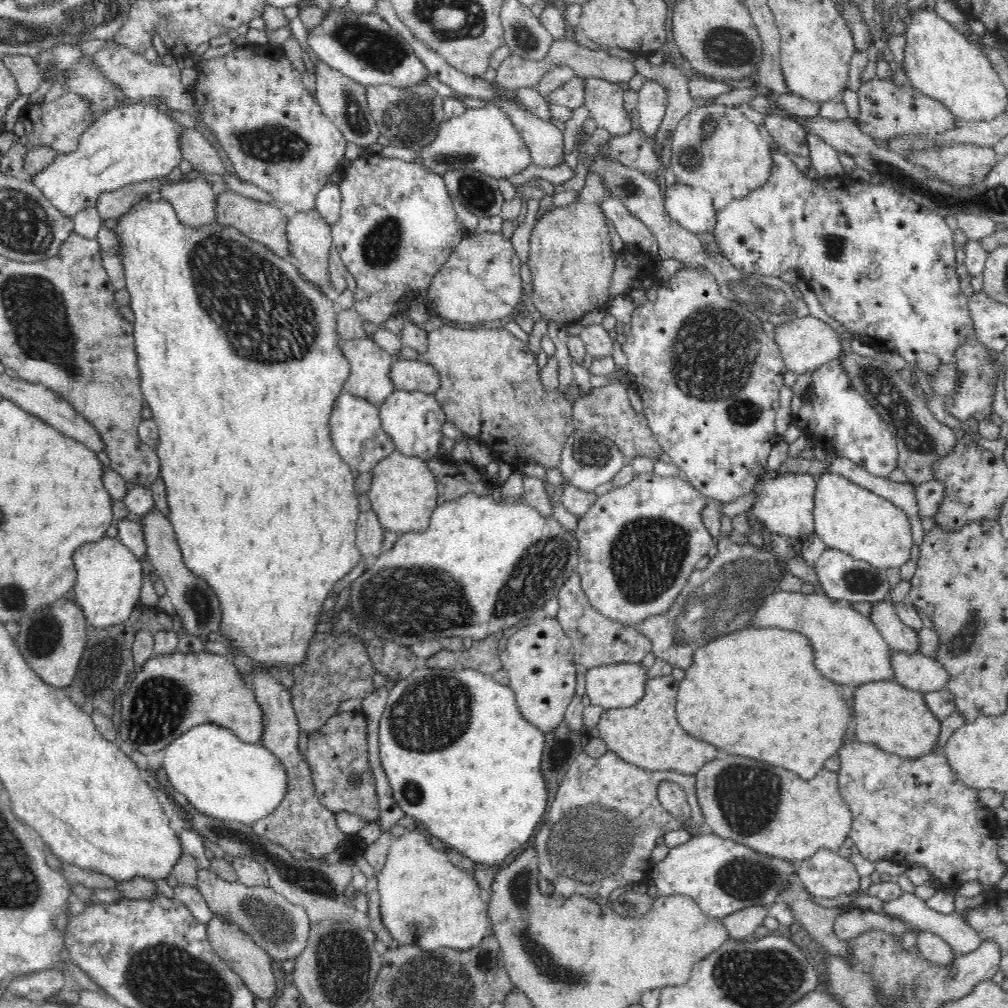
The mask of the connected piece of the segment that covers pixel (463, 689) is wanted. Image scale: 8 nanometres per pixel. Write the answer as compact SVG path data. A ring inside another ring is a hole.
M470 668L457 669L430 669L415 670L398 682L389 685L389 697L379 721L379 751L382 768L388 776L390 788L394 792L394 800L400 806L400 810L416 820L420 820L432 834L432 839L437 838L448 850L459 852L467 856L474 863L484 863L488 866L500 864L506 860L513 850L518 850L522 844L530 842L536 826L540 824L544 810L547 811L548 791L540 761L543 753L545 734L533 727L527 720L521 718L521 712L517 710L515 692L509 685L502 685L492 679L491 675L482 674Z

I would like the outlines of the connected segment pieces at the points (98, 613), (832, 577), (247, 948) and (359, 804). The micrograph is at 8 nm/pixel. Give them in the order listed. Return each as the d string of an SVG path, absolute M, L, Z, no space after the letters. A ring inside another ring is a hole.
M117 537L86 542L74 552L74 602L84 613L89 628L116 626L128 620L132 609L140 603L143 570L139 559Z
M826 548L815 563L814 571L818 575L822 590L826 593L825 596L832 601L845 604L856 602L879 604L889 595L890 585L885 570L874 568L864 560L855 560L852 556L838 550Z
M215 916L207 923L207 935L213 949L219 954L219 957L225 961L232 972L235 972L248 987L256 998L266 1000L269 1003L271 998L276 996L276 978L272 973L271 957L260 945L256 944L252 937L236 926L227 924L223 918Z
M361 710L337 712L309 736L305 759L312 771L316 792L323 798L323 805L334 812L358 814L360 818L372 822L378 820L380 810L374 797L375 780L368 764L366 732L366 719ZM356 773L361 779L360 789L351 782Z

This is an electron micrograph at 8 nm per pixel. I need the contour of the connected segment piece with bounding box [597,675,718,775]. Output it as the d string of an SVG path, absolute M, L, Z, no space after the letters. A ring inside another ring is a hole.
M672 675L649 678L644 696L635 705L604 709L597 727L599 737L609 750L624 762L643 768L646 772L676 771L695 775L707 762L714 760L718 750L694 739L677 723L675 706L679 682Z

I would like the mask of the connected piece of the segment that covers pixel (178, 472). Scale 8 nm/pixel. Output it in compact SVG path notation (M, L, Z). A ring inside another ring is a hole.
M157 194L152 197L142 197L142 200L138 204L134 204L130 210L126 210L120 218L118 218L117 227L114 228L114 234L118 240L120 246L120 256L122 264L124 265L124 273L126 273L125 288L130 293L130 306L134 311L134 323L133 323L133 339L135 344L135 351L137 352L137 366L141 374L141 394L144 395L146 402L152 412L154 422L158 427L158 442L154 448L154 453L157 455L159 461L159 478L164 482L166 487L166 500L168 507L168 516L170 523L173 527L173 533L176 536L177 546L180 548L181 563L186 568L214 593L217 599L220 599L221 608L221 623L218 625L217 632L222 634L224 638L232 638L230 640L230 648L234 650L234 654L244 654L240 658L248 658L248 668L242 670L244 674L244 680L248 680L250 676L254 674L256 670L271 671L274 675L277 674L276 668L292 668L298 667L306 661L306 652L310 644L310 640L314 634L316 634L316 622L318 622L318 616L322 612L322 604L330 590L334 588L334 585L338 580L345 579L346 575L352 571L352 569L358 564L361 553L358 551L358 547L355 546L356 540L356 521L360 510L358 509L358 494L354 491L354 477L350 473L351 467L346 464L341 456L337 454L336 449L333 447L332 441L329 438L329 413L332 412L333 401L342 392L342 381L349 375L349 362L345 359L345 356L338 350L338 344L343 340L338 337L336 333L335 316L337 315L338 306L334 299L330 299L328 296L322 296L320 292L316 292L316 288L312 288L312 284L300 280L296 268L292 268L292 264L288 264L288 261L284 262L279 256L272 256L272 252L268 252L267 248L264 248L262 244L252 244L253 240L246 238L235 228L221 227L218 223L212 222L202 228L192 228L191 226L184 226L177 217L175 208L169 202L159 198ZM240 306L242 306L242 312L244 312L244 306L246 306L246 318L240 318Z

